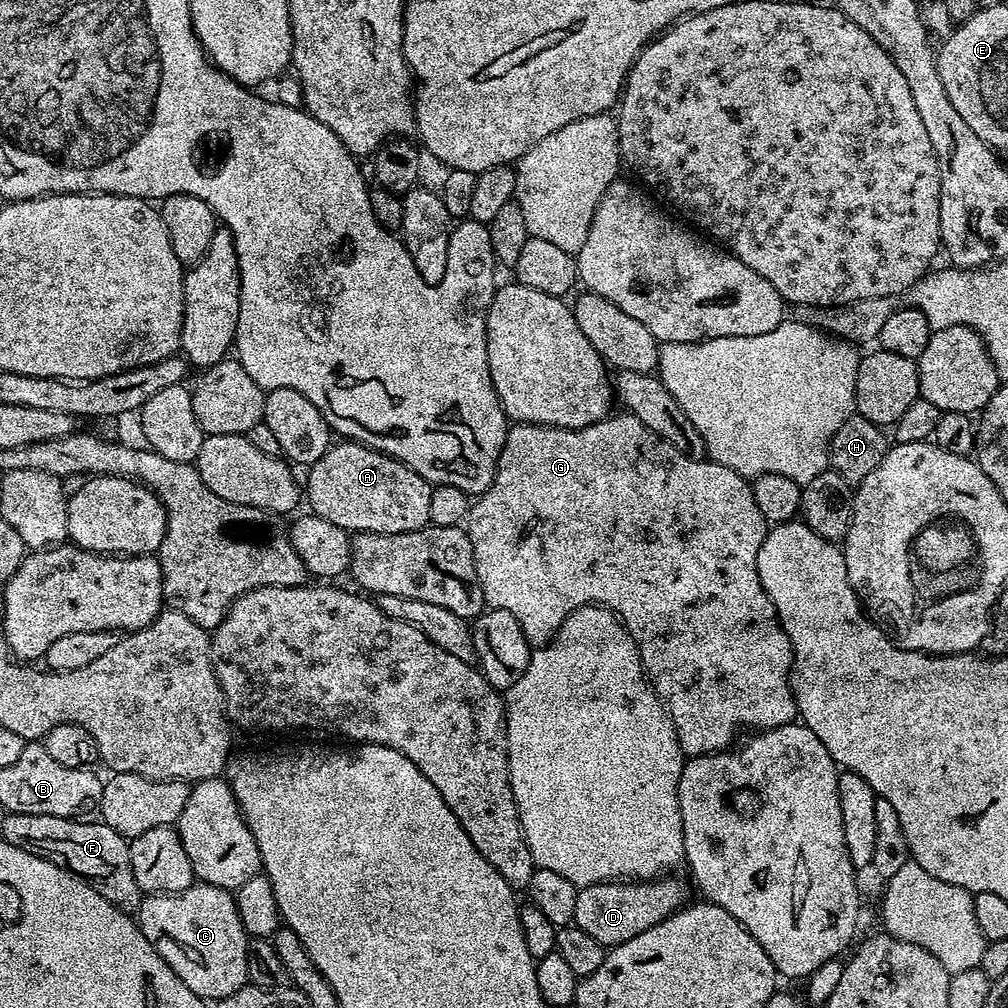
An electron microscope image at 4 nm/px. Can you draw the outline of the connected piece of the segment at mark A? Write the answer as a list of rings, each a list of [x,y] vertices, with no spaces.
[[[354,440],[333,443],[308,469],[306,504],[315,515],[342,526],[350,534],[406,534],[430,524],[433,485],[401,460]]]

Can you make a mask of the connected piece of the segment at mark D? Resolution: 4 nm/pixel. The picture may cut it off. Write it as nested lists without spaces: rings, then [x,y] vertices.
[[[668,874],[663,878],[591,884],[588,888],[579,889],[578,902],[574,906],[575,927],[586,930],[590,938],[598,938],[598,942],[605,946],[630,942],[630,938],[650,930],[650,926],[685,907],[689,899],[688,892],[684,889],[683,882],[674,877],[675,875]]]

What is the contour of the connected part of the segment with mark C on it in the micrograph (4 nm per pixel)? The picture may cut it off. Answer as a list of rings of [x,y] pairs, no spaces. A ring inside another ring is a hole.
[[[193,882],[181,892],[148,894],[141,899],[134,919],[170,970],[174,970],[174,974],[178,974],[178,978],[182,978],[182,982],[186,982],[186,986],[190,986],[190,990],[194,990],[194,994],[204,1001],[221,1000],[249,983],[246,954],[250,937],[240,921],[235,895],[229,889]]]

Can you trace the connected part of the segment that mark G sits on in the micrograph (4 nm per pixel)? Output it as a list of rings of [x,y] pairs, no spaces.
[[[620,410],[610,414],[605,420],[594,422],[585,428],[551,428],[541,424],[513,423],[506,434],[502,454],[496,463],[496,473],[490,486],[481,496],[475,497],[468,509],[466,531],[472,543],[474,566],[478,582],[482,586],[484,602],[488,608],[506,610],[518,618],[522,634],[533,646],[548,644],[562,626],[569,612],[585,608],[588,604],[598,604],[609,608],[620,618],[640,651],[640,663],[644,675],[652,689],[660,698],[660,703],[668,711],[680,749],[685,757],[703,756],[725,751],[733,743],[739,728],[763,730],[791,724],[797,719],[796,700],[792,696],[792,643],[786,630],[780,625],[774,602],[766,594],[758,578],[758,550],[770,527],[754,502],[751,483],[721,464],[707,458],[691,460],[682,450],[670,446],[654,430],[646,430],[631,412]]]

